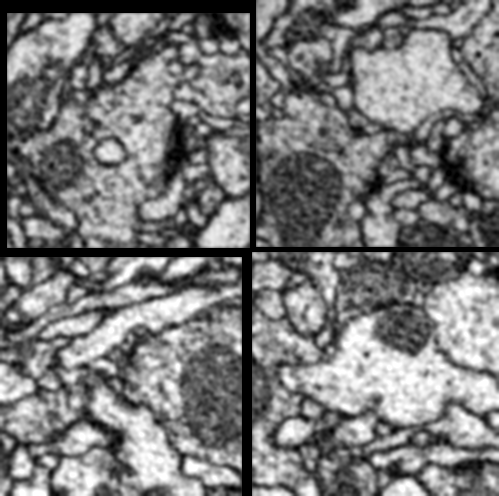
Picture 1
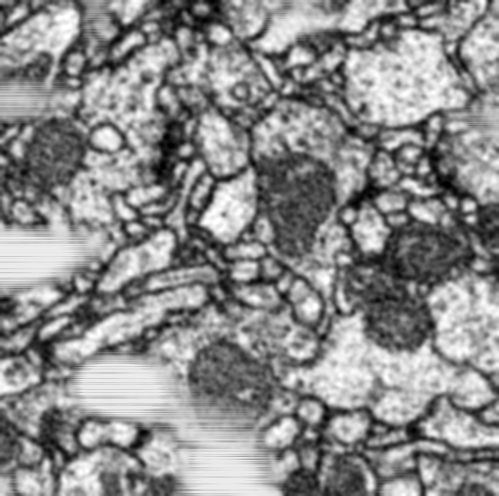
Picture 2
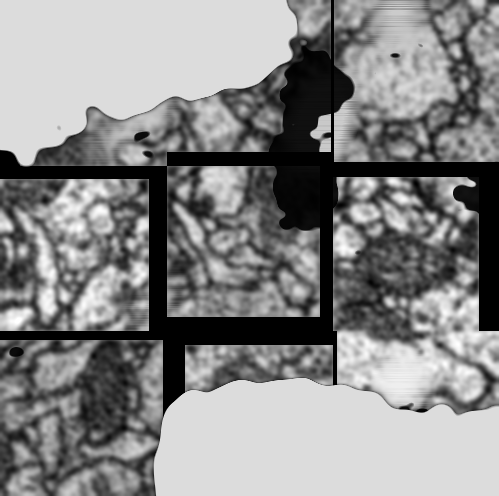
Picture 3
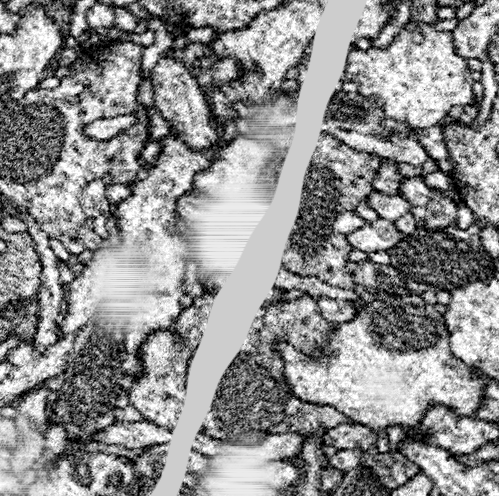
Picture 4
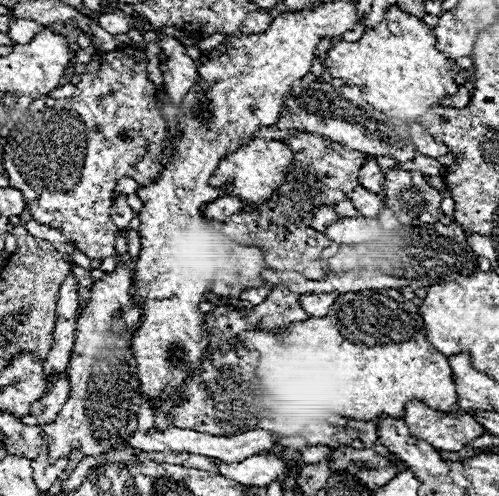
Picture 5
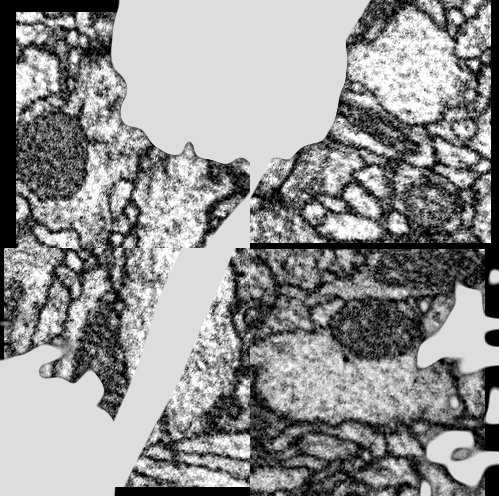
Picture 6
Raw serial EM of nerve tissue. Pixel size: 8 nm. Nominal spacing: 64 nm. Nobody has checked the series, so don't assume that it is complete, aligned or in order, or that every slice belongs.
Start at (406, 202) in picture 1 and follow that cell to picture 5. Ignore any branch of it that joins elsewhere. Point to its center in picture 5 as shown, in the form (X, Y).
(369, 205)

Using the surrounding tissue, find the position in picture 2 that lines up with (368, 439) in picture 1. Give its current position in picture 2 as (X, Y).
(366, 436)

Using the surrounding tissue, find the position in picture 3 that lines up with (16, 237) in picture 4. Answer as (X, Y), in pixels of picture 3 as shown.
(21, 257)

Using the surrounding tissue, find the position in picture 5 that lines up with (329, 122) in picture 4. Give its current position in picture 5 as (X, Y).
(317, 119)

